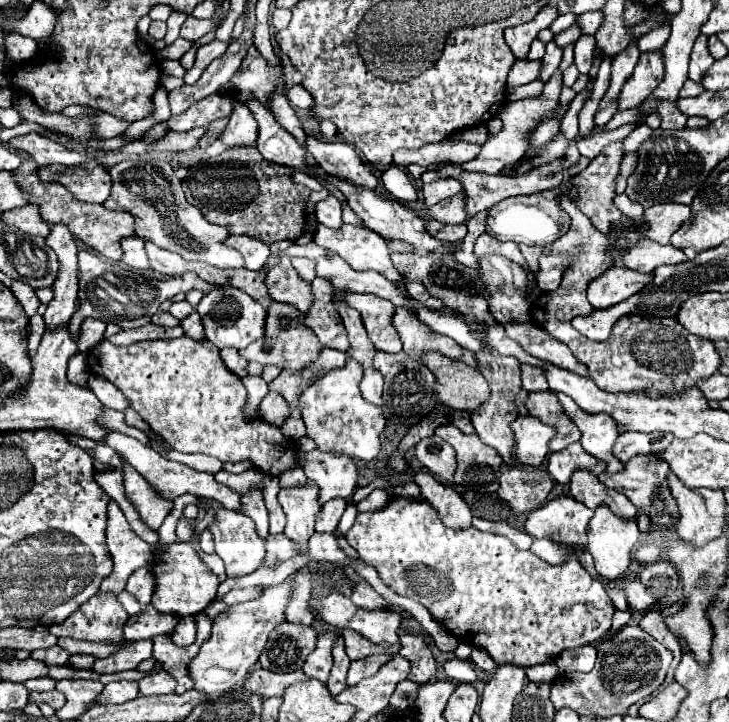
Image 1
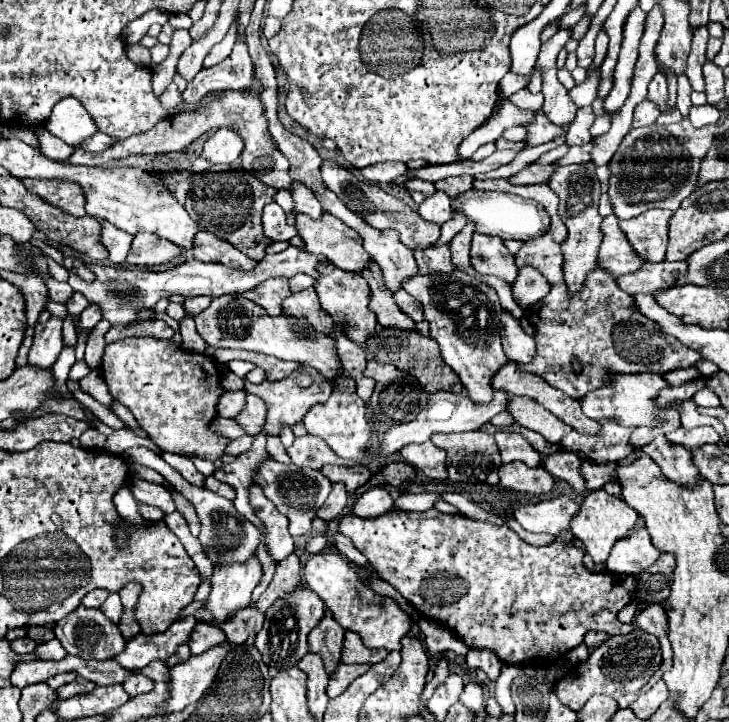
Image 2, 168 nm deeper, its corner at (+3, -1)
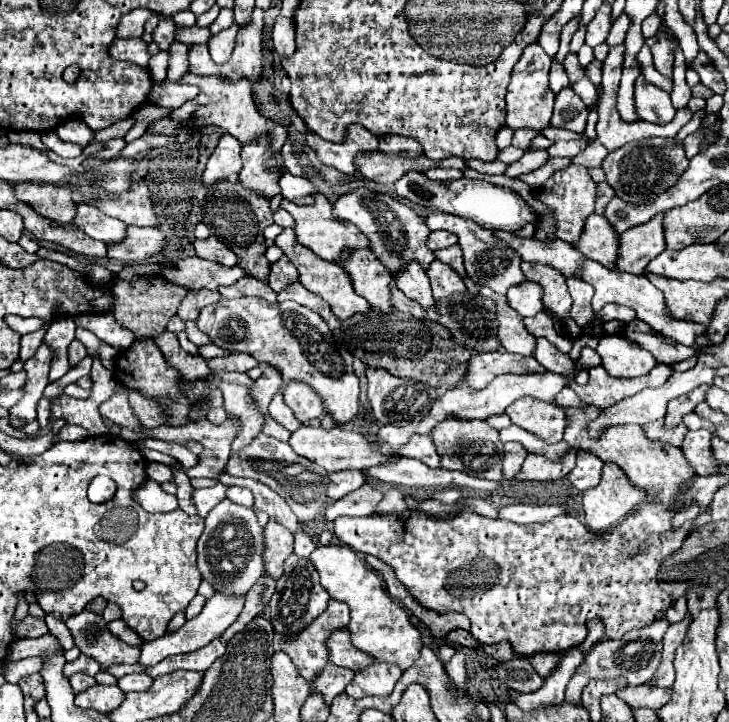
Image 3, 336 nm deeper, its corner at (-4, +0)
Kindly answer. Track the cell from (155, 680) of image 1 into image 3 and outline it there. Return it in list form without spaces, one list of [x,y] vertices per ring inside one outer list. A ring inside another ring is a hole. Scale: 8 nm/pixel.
[[[127,674],[117,680],[117,686],[123,692],[143,692],[151,686],[151,682],[153,682],[153,678],[149,678],[147,674]]]

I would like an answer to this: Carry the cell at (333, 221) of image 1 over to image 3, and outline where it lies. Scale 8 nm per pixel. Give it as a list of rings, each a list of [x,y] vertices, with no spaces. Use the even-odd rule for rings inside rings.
[[[283,172],[279,178],[279,186],[281,186],[281,194],[283,198],[287,198],[289,202],[295,204],[303,204],[303,202],[311,202],[313,198],[313,184],[307,178],[301,176],[293,176],[289,172]]]

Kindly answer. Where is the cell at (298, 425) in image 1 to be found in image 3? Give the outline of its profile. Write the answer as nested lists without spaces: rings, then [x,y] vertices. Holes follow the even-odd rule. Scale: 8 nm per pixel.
[[[291,382],[283,392],[283,398],[299,422],[305,422],[323,414],[323,402],[319,402],[319,396],[307,384]]]

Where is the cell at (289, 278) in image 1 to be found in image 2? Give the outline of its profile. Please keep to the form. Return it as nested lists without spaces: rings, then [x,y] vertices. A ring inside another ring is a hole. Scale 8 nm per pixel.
[[[272,277],[260,283],[260,287],[254,287],[252,291],[246,291],[244,297],[258,303],[268,311],[268,315],[282,315],[282,301],[292,295],[288,277]]]

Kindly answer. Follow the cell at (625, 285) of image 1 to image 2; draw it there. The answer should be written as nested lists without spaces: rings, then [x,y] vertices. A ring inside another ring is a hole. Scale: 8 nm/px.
[[[660,261],[660,263],[650,263],[648,267],[644,267],[644,271],[618,275],[616,283],[622,291],[626,291],[630,295],[638,295],[638,293],[652,295],[664,287],[670,287],[674,283],[676,273],[684,273],[684,271],[686,271],[684,261],[678,261],[678,263]]]

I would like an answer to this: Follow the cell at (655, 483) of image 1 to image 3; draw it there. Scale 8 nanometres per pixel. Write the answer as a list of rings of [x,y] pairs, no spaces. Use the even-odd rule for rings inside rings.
[[[581,450],[579,458],[577,458],[577,466],[567,474],[567,478],[575,488],[587,490],[587,488],[595,486],[595,482],[599,482],[601,468],[603,468],[603,462],[599,462],[599,458],[595,454]]]

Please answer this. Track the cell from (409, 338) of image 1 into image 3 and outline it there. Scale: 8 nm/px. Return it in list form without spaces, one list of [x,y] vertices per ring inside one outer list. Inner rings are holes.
[[[367,248],[349,250],[349,256],[341,260],[339,266],[351,276],[355,292],[363,296],[373,308],[381,312],[393,310],[387,288],[391,276],[387,274],[387,268],[375,256],[371,256],[371,250]]]

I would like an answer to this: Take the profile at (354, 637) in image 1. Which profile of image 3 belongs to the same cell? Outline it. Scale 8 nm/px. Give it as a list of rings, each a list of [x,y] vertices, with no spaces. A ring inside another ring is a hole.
[[[339,628],[335,630],[329,638],[327,638],[327,648],[329,648],[329,662],[335,666],[345,666],[349,670],[363,670],[365,666],[371,664],[371,656],[357,650],[351,644],[351,638],[347,634],[347,628]]]

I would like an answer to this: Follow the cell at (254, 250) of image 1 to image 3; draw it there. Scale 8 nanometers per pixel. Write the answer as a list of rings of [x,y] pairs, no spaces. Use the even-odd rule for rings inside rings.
[[[209,236],[207,240],[195,240],[195,252],[199,258],[223,264],[223,266],[235,266],[237,258],[223,242],[219,242],[215,236]]]

